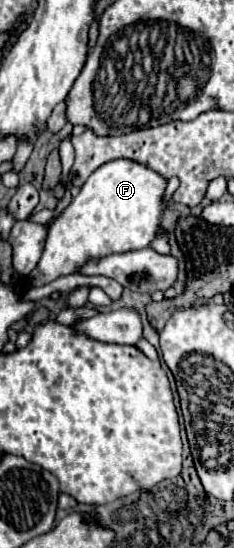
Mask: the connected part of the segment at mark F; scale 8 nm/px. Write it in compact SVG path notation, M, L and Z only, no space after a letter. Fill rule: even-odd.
M118 158L102 164L90 174L70 206L52 222L44 254L30 274L32 284L44 286L58 276L78 272L90 258L150 246L158 236L164 214L164 190L166 178L140 162Z

